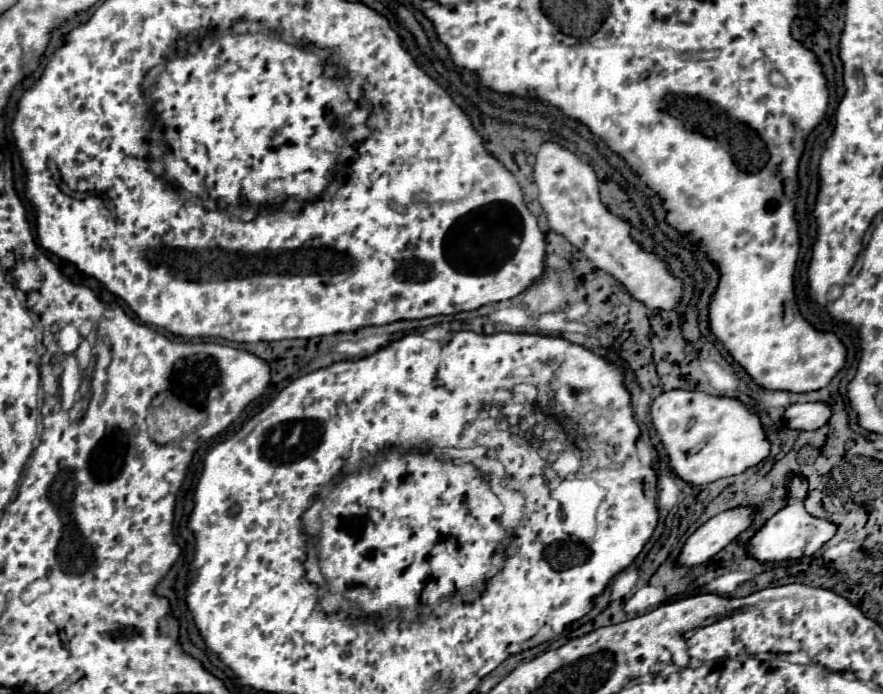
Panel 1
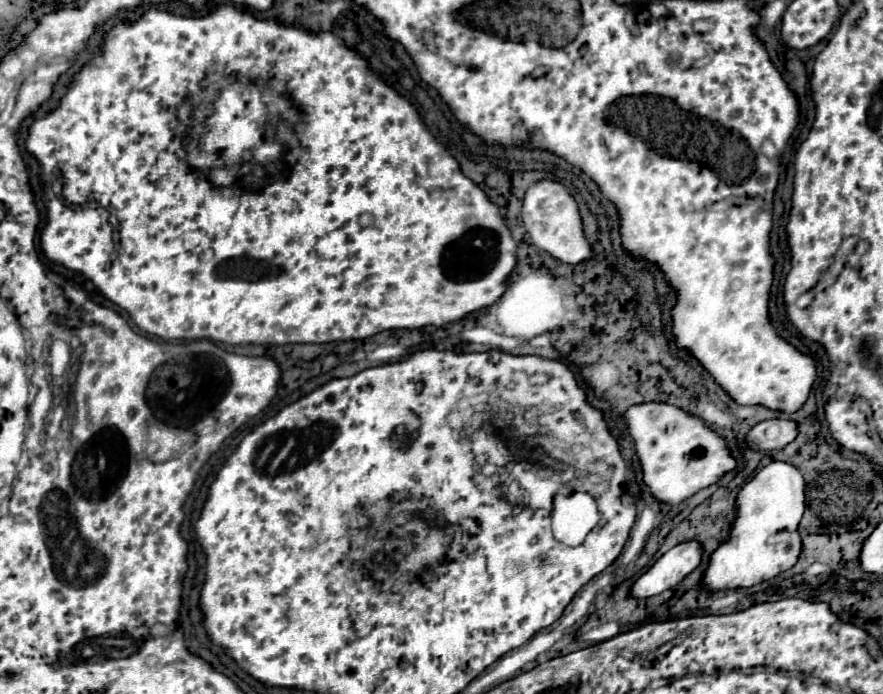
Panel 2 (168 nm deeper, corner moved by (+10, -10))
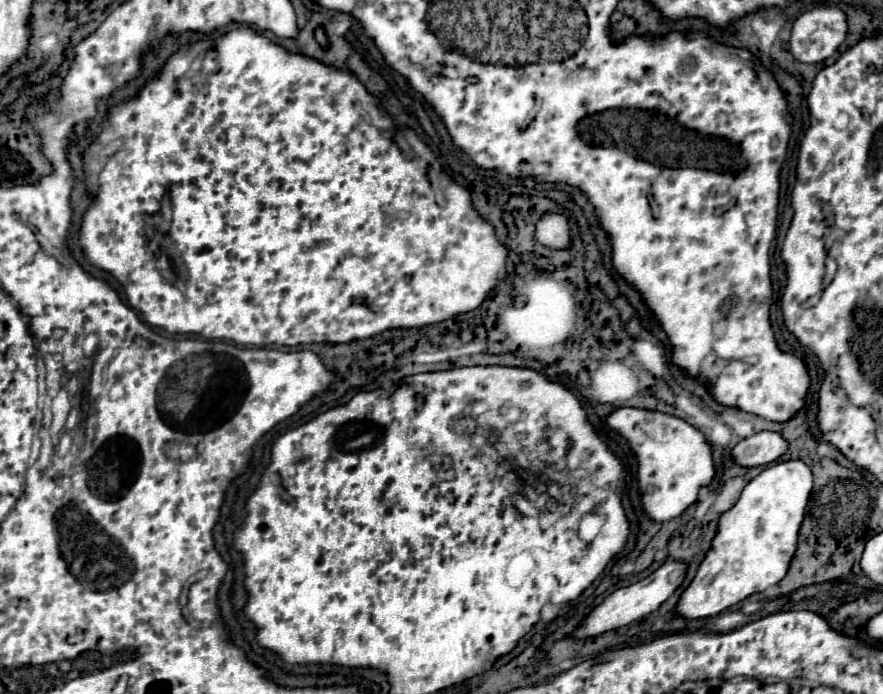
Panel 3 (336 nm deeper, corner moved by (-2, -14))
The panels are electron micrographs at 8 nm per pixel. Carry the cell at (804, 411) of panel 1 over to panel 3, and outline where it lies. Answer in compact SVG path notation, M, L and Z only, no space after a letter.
M760 431L752 437L742 439L732 451L732 459L742 467L758 467L766 463L774 463L782 453L786 453L788 445L780 433Z

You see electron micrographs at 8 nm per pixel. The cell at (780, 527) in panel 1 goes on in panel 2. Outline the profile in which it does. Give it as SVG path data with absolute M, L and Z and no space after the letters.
M772 461L742 487L736 503L738 515L730 539L712 553L704 573L704 589L708 591L752 587L772 579L792 569L802 553L798 527L806 509L806 483L794 465Z

